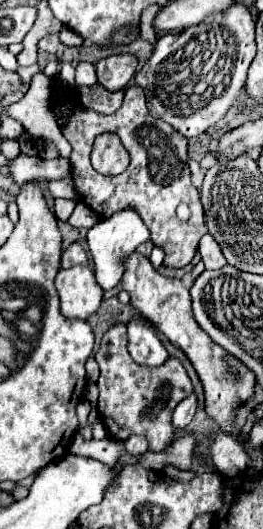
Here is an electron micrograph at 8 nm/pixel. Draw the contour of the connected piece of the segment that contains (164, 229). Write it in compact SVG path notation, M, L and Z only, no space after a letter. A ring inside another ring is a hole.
M132 85L126 89L122 107L112 115L100 115L92 109L84 109L76 101L74 93L58 93L58 103L64 99L74 111L62 133L72 145L72 179L80 199L102 219L108 219L116 211L124 209L138 211L138 215L150 229L152 243L164 249L164 267L186 267L196 255L200 237L208 233L200 193L196 187L192 187L190 181L190 169L186 163L186 137L174 131L168 123L154 119L148 113L144 89L140 85ZM106 131L112 131L120 137L132 159L128 169L116 177L104 177L90 165L92 143L100 133Z

